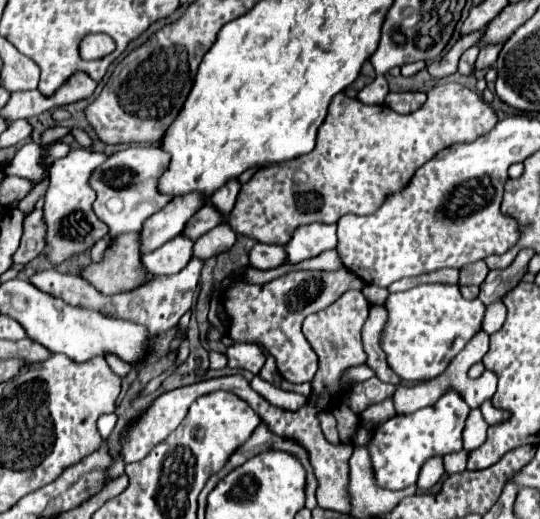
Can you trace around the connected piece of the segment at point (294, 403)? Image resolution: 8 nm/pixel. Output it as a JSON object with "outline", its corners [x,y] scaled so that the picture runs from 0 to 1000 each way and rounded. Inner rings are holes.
{"outline":[[[470,724],[463,744],[481,759],[489,763],[493,771],[500,771],[507,782],[515,786],[530,786],[530,790],[552,790],[559,778],[567,778],[567,767],[556,763],[556,759],[544,759],[544,755],[530,755],[500,736],[489,736],[481,724]]]}

